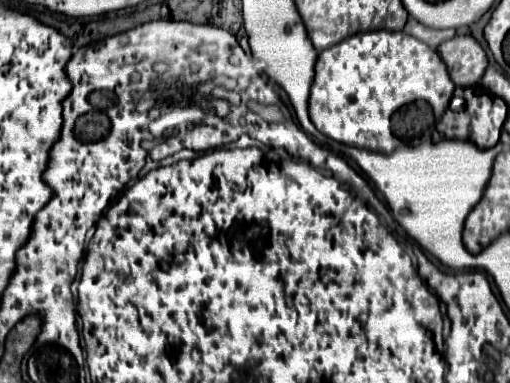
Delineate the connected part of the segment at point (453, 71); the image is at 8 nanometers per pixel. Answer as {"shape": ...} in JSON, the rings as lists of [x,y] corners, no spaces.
{"shape":[[[455,36],[443,42],[437,52],[455,86],[475,86],[487,68],[485,50],[473,36]]]}

